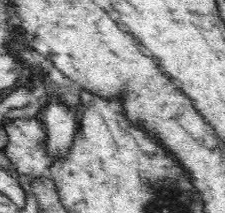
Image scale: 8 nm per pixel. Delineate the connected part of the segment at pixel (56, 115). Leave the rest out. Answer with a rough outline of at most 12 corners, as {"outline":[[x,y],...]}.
{"outline":[[51,101],[28,108],[45,127],[45,148],[64,156],[75,136],[75,107]]}

